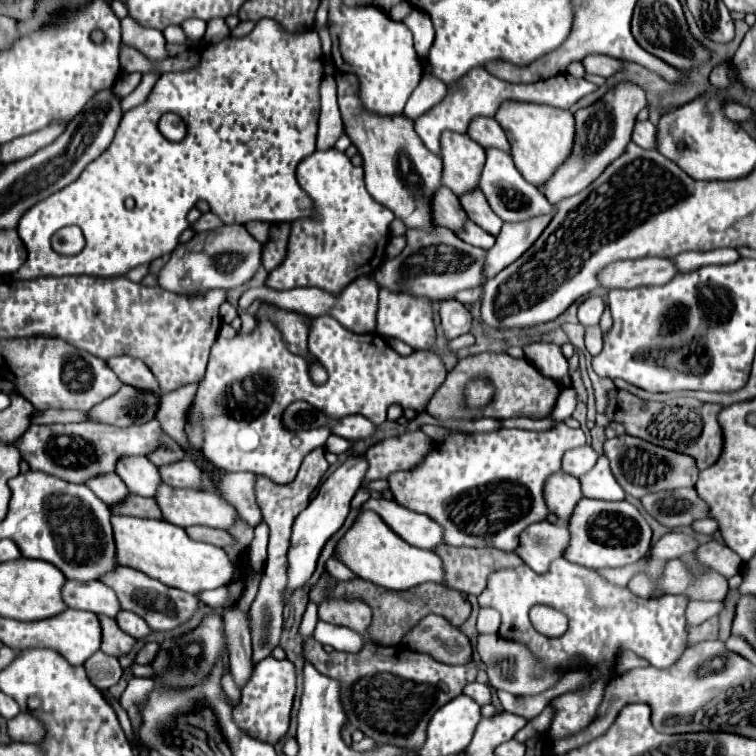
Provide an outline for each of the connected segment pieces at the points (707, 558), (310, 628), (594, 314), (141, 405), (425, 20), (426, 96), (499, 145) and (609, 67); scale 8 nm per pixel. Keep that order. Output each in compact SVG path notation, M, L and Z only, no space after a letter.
M708 541L708 543L700 545L696 549L696 557L704 565L708 565L714 571L718 571L720 575L724 575L726 579L730 579L732 575L738 575L740 567L742 567L742 559L732 549L728 549L726 545L722 545L718 541Z
M309 601L299 627L299 633L304 639L313 635L318 622L317 611L318 606L314 602Z
M588 297L580 307L578 307L578 321L584 327L594 327L600 323L600 317L604 313L604 299L602 297Z
M122 385L118 393L104 399L88 411L88 419L96 423L130 427L136 423L148 423L156 417L160 407L160 397L154 391L138 389L132 385Z
M414 9L406 19L404 23L408 25L408 29L412 31L414 35L414 47L420 55L420 59L424 59L428 55L428 49L434 41L434 27L432 27L432 21L428 17L428 13L420 11L420 9Z
M428 75L422 77L420 85L416 87L416 91L410 95L402 115L406 119L416 121L422 113L430 111L434 105L438 105L442 99L446 97L446 87L444 83L438 83L438 79L428 79Z
M474 119L474 121L472 121L472 127L468 129L468 135L470 135L478 145L482 145L484 149L496 147L496 149L500 149L500 151L510 153L510 143L508 143L508 139L506 139L506 133L504 133L504 129L496 123L496 119Z
M588 55L582 63L588 73L602 75L602 77L612 77L624 69L624 63L620 59L614 59L608 55Z

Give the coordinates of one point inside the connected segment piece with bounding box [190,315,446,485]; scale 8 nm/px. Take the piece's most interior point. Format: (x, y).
(250, 378)

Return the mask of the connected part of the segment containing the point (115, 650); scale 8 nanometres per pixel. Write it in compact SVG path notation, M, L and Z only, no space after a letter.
M100 615L98 619L100 619L100 625L102 625L102 647L100 649L106 655L112 655L112 657L128 655L132 651L132 647L136 645L136 639L130 637L130 635L126 635L118 627L116 619L104 617L104 615Z

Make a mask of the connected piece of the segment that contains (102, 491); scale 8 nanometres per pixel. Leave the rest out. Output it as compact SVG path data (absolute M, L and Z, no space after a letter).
M100 475L100 479L92 479L92 483L86 485L96 493L98 499L108 503L108 507L122 503L130 495L128 487L118 475Z

